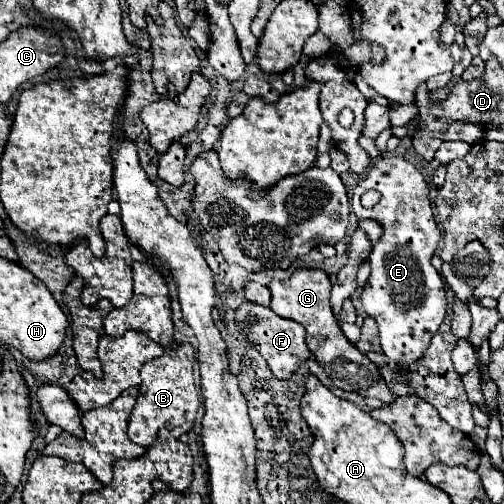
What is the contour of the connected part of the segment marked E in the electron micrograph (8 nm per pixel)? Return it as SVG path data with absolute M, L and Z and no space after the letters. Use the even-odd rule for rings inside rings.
M390 157L379 158L368 171L368 175L358 183L358 187L354 189L354 195L352 195L352 211L356 213L356 217L358 219L374 219L384 229L380 241L374 245L374 249L370 253L372 273L362 289L360 299L362 299L364 311L370 317L374 317L378 323L384 355L394 361L404 361L404 363L414 363L414 361L422 359L422 355L426 353L426 349L430 345L434 331L442 325L442 321L446 317L446 291L442 287L442 279L440 279L438 271L430 265L430 259L434 257L434 253L438 249L442 233L434 221L428 193L430 193L428 183L424 181L422 173L412 163L408 163L402 158ZM368 189L380 191L382 197L380 197L378 205L374 205L374 209L366 211L360 205L360 195Z

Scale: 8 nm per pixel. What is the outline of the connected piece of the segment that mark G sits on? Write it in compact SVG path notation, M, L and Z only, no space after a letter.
M296 269L288 279L274 279L270 285L272 299L270 309L286 319L294 319L306 329L306 345L314 359L324 367L332 383L344 391L356 391L362 397L376 397L384 403L392 403L396 397L388 391L386 383L382 381L378 367L364 355L358 353L346 337L342 337L338 321L334 321L334 315L330 311L330 279L322 269Z

